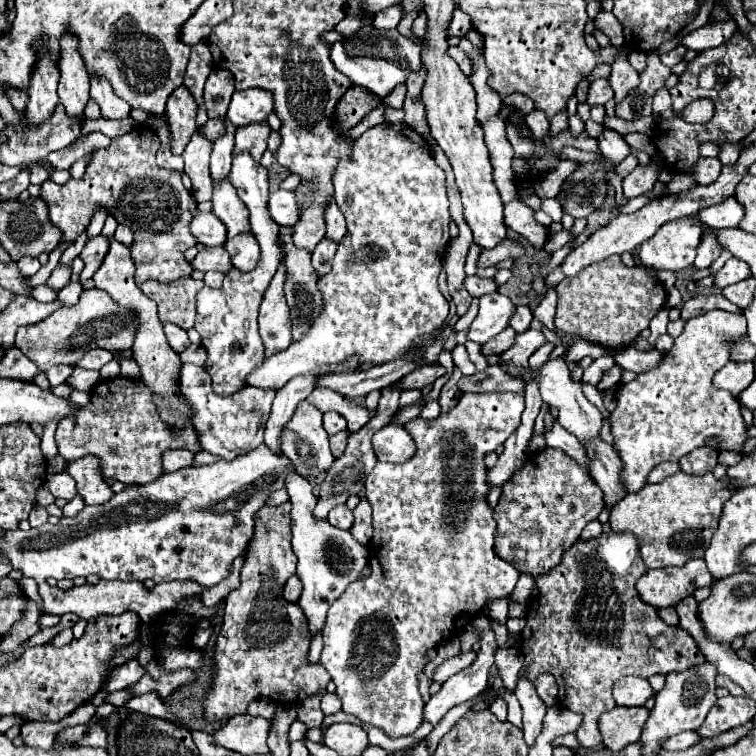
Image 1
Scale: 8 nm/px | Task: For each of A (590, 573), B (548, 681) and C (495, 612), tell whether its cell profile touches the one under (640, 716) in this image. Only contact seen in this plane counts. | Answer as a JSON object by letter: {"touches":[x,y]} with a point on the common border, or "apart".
{"A":{"touches":[598,723]},"B":"apart","C":"apart"}

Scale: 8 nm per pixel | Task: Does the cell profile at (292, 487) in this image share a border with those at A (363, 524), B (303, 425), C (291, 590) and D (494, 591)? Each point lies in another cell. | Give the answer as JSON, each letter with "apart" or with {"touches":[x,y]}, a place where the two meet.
{"A":{"touches":[356,539]},"B":{"touches":[298,473]},"C":{"touches":[302,586]},"D":{"touches":[334,601]}}

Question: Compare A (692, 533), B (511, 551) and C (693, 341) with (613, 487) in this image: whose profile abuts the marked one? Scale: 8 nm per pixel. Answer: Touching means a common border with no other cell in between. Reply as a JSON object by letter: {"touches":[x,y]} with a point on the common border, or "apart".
{"A":{"touches":[619,499]},"B":{"touches":[598,487]},"C":{"touches":[622,468]}}

